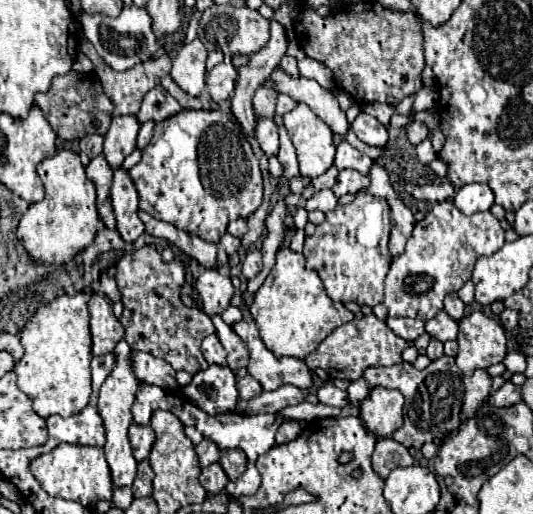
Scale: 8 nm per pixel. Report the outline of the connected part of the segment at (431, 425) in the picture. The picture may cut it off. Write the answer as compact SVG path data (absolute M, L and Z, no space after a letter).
M440 357L432 361L424 371L414 369L410 363L398 363L390 367L368 367L362 375L368 387L400 389L404 395L404 425L392 437L404 447L420 449L424 443L440 443L448 433L456 431L460 423L476 413L476 409L488 399L492 391L492 377L486 369L476 369L472 377L460 373L454 357Z

